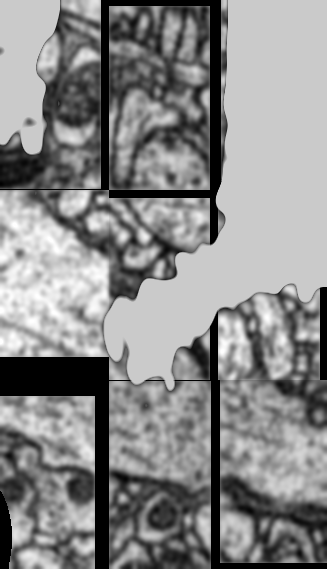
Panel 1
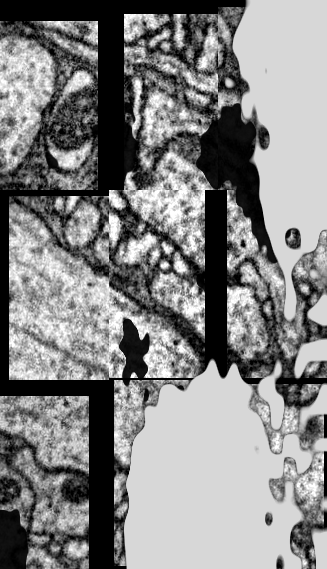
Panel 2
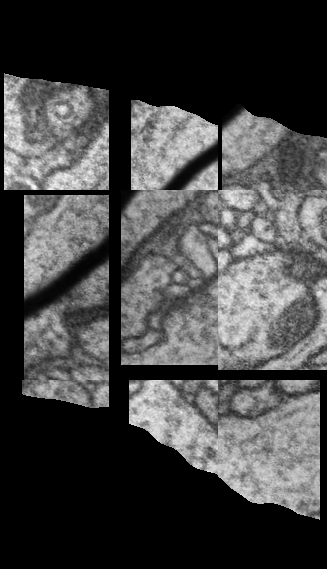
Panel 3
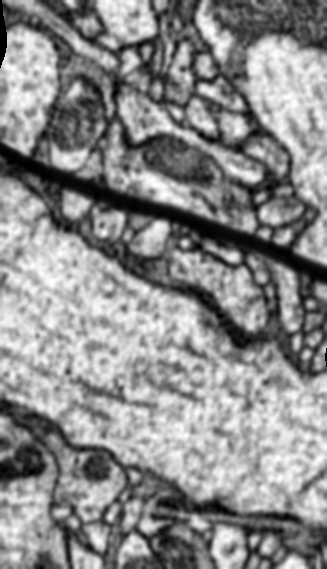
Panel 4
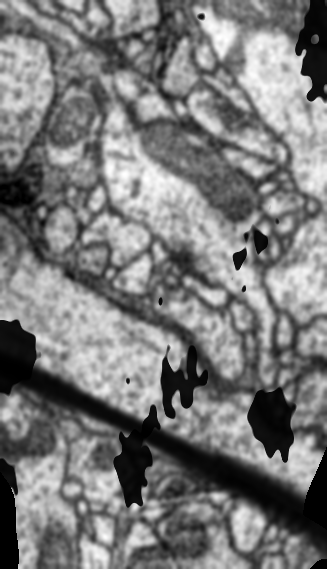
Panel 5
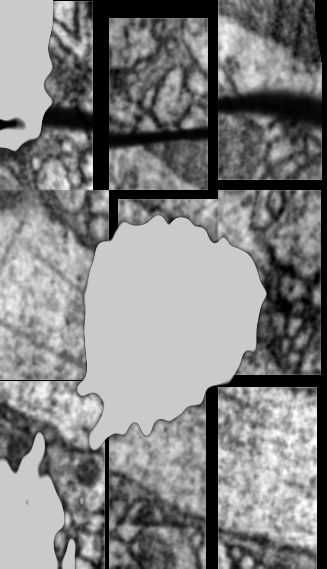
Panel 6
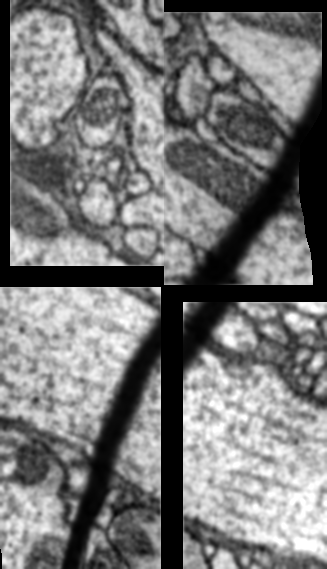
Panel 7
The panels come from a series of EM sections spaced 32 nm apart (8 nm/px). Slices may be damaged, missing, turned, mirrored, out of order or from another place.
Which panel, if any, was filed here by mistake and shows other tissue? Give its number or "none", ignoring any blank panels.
none

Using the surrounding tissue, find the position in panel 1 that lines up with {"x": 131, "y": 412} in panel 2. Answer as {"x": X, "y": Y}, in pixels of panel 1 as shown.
{"x": 118, "y": 417}

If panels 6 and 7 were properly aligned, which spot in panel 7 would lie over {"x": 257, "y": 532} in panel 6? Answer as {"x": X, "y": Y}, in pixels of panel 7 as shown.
{"x": 265, "y": 537}

